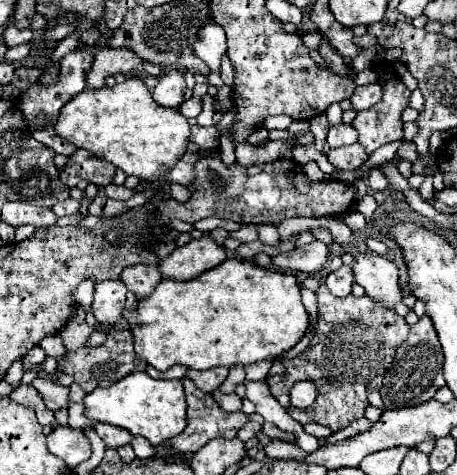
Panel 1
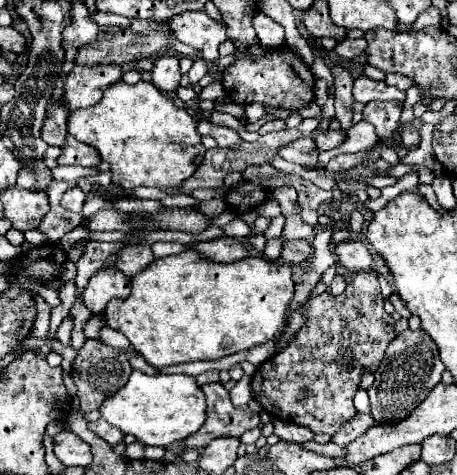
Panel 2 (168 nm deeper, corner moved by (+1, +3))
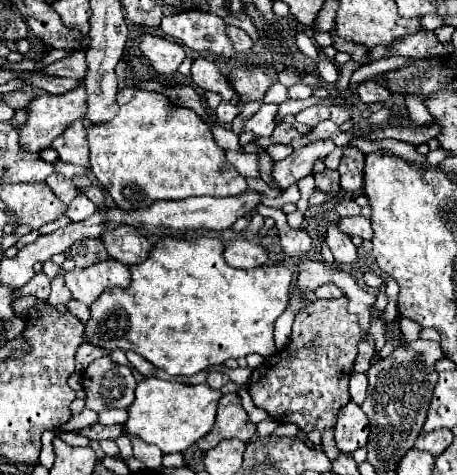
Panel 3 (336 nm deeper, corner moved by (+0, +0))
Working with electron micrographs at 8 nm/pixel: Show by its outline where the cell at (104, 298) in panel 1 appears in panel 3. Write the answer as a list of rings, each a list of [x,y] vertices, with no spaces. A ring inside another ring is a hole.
[[[107,258],[103,262],[95,262],[87,268],[75,268],[73,272],[65,272],[59,266],[55,266],[51,260],[47,260],[43,264],[43,272],[49,278],[63,276],[65,286],[73,292],[73,298],[87,304],[87,306],[105,288],[111,288],[111,286],[127,288],[129,282],[131,282],[129,268],[125,264],[121,264],[119,260],[113,260],[113,258]]]

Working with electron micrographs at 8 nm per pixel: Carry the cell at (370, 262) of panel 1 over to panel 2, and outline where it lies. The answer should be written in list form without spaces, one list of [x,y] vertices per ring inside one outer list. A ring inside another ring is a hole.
[[[344,241],[338,243],[336,247],[336,255],[338,261],[350,271],[350,273],[358,273],[358,271],[374,271],[374,257],[370,255],[370,251],[360,243],[360,241]]]

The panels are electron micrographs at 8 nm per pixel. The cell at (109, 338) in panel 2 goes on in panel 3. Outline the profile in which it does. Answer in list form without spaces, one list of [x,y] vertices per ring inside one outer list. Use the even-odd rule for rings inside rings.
[[[125,352],[125,356],[127,356],[127,360],[131,362],[131,366],[135,366],[143,376],[153,376],[155,366],[153,366],[151,362],[147,362],[143,356],[139,356],[139,354],[135,354],[135,352]]]

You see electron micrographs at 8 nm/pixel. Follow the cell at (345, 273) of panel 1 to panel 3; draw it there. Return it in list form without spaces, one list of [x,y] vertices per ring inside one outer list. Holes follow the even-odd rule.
[[[325,284],[325,286],[319,286],[317,290],[315,290],[315,294],[317,294],[317,298],[339,298],[339,296],[343,296],[343,292],[335,286],[335,284]]]

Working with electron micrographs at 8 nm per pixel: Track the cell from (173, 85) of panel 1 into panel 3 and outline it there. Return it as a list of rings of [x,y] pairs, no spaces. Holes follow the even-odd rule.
[[[143,34],[139,40],[139,48],[153,66],[153,70],[163,78],[173,78],[177,74],[179,64],[187,56],[181,44],[153,34]]]

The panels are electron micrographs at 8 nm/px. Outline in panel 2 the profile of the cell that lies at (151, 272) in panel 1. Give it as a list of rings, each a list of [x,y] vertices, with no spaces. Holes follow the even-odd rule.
[[[126,245],[116,261],[116,267],[126,275],[126,277],[134,277],[136,273],[148,269],[148,265],[154,261],[154,255],[150,251],[150,247],[146,245]]]

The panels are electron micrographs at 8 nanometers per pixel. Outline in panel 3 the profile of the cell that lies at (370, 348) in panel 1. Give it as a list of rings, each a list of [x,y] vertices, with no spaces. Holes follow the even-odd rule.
[[[317,300],[309,308],[301,310],[295,316],[293,322],[293,334],[289,344],[277,352],[277,356],[271,356],[265,360],[259,368],[253,370],[251,382],[249,382],[249,394],[253,396],[255,404],[269,412],[273,420],[279,424],[295,422],[303,432],[331,428],[337,420],[337,412],[349,402],[349,376],[353,370],[353,360],[357,356],[357,344],[365,338],[365,334],[359,330],[359,324],[355,322],[355,314],[347,312],[347,300]]]

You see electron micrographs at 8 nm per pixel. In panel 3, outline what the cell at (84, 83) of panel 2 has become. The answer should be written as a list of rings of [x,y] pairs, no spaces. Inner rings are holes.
[[[75,88],[73,92],[65,96],[53,96],[53,94],[41,94],[37,96],[27,110],[27,122],[19,128],[19,144],[25,152],[41,152],[43,148],[49,148],[51,142],[77,118],[85,116],[85,88]]]

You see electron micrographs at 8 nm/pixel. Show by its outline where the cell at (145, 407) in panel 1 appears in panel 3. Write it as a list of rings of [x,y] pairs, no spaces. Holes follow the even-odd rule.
[[[145,378],[137,384],[135,402],[129,406],[129,418],[125,430],[133,436],[139,436],[147,444],[159,446],[163,454],[185,452],[199,438],[211,432],[217,414],[217,402],[225,392],[213,390],[207,384],[187,386],[181,382],[167,382],[159,378]]]

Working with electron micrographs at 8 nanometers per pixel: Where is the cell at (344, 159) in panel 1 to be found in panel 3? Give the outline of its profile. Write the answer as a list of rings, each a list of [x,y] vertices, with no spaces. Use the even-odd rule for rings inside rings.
[[[325,170],[315,176],[315,184],[319,192],[337,192],[339,190],[339,172],[337,170]]]

